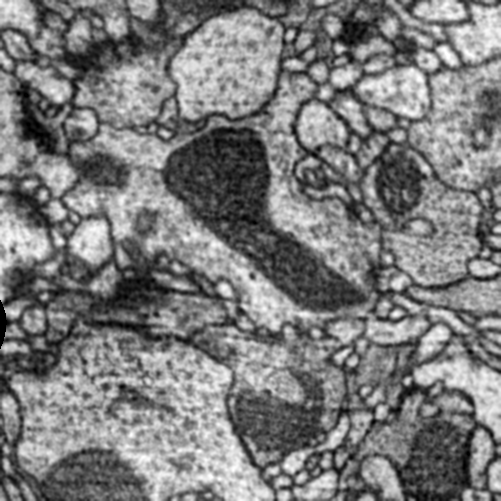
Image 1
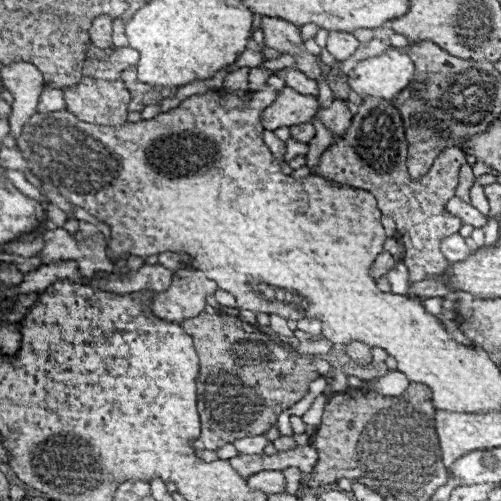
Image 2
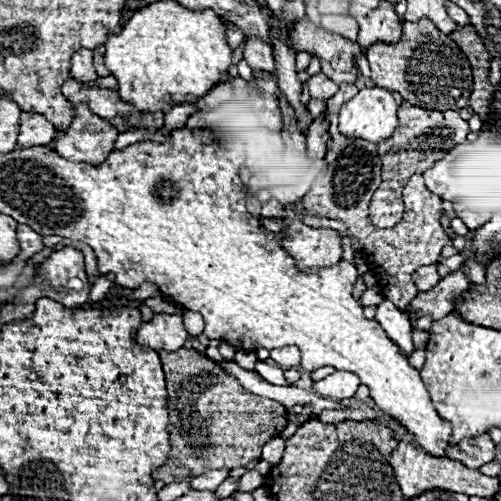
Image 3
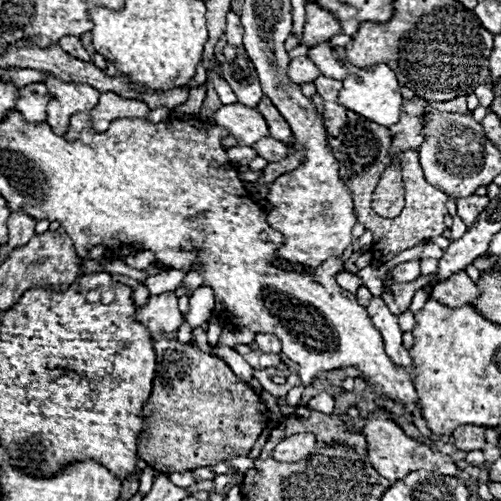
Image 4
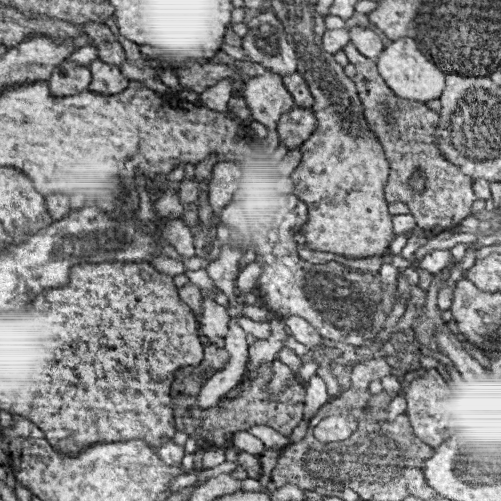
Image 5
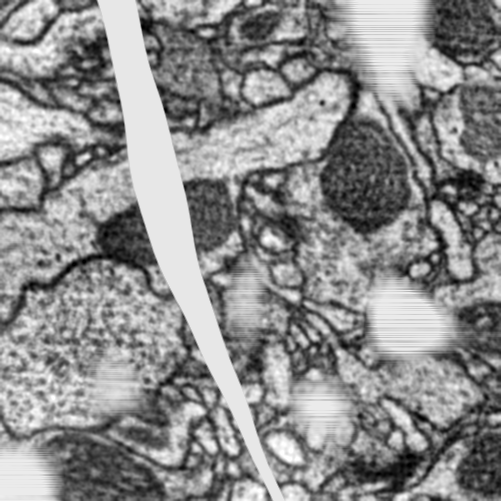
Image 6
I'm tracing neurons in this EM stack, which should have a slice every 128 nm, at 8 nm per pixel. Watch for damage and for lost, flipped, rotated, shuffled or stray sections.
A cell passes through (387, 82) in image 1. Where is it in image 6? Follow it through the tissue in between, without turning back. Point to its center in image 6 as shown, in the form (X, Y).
(433, 70)

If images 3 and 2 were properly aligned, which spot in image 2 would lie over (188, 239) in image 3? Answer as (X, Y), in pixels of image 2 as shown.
(209, 201)

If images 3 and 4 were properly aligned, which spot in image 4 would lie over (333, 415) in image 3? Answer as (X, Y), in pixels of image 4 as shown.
(316, 410)

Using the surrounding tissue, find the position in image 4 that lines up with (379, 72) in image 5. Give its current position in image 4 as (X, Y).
(350, 99)

